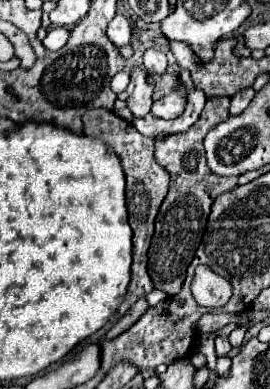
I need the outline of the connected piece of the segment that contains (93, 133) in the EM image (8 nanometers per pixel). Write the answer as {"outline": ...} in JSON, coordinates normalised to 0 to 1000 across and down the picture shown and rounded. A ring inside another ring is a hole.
{"outline":[[[330,280],[307,290],[307,321],[315,321],[307,342],[322,352],[381,357],[404,378],[426,383],[470,455],[470,537],[478,537],[478,573],[493,589],[493,681],[485,681],[485,728],[478,728],[470,758],[433,794],[433,815],[448,815],[515,763],[537,763],[567,743],[567,728],[544,707],[544,640],[567,609],[567,573],[574,573],[581,542],[619,501],[626,445],[574,414],[574,398],[567,398],[574,362],[522,347],[493,326],[485,311],[463,311],[396,280]]]}

